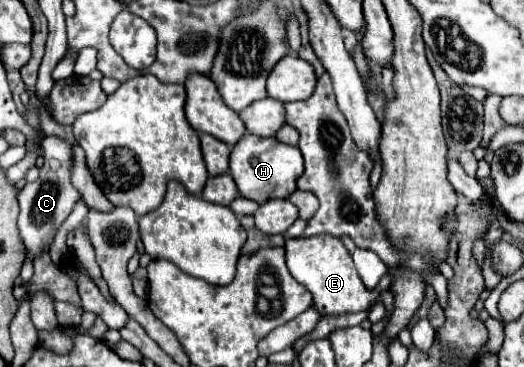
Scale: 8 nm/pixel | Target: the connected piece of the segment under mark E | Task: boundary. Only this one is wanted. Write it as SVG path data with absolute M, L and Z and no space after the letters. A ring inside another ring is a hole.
M317 234L315 238L287 236L285 250L287 250L287 268L291 276L313 294L313 302L321 314L367 310L379 300L379 294L391 285L391 276L387 273L373 290L367 288L355 270L349 250L343 246L339 238L331 238L331 234Z

